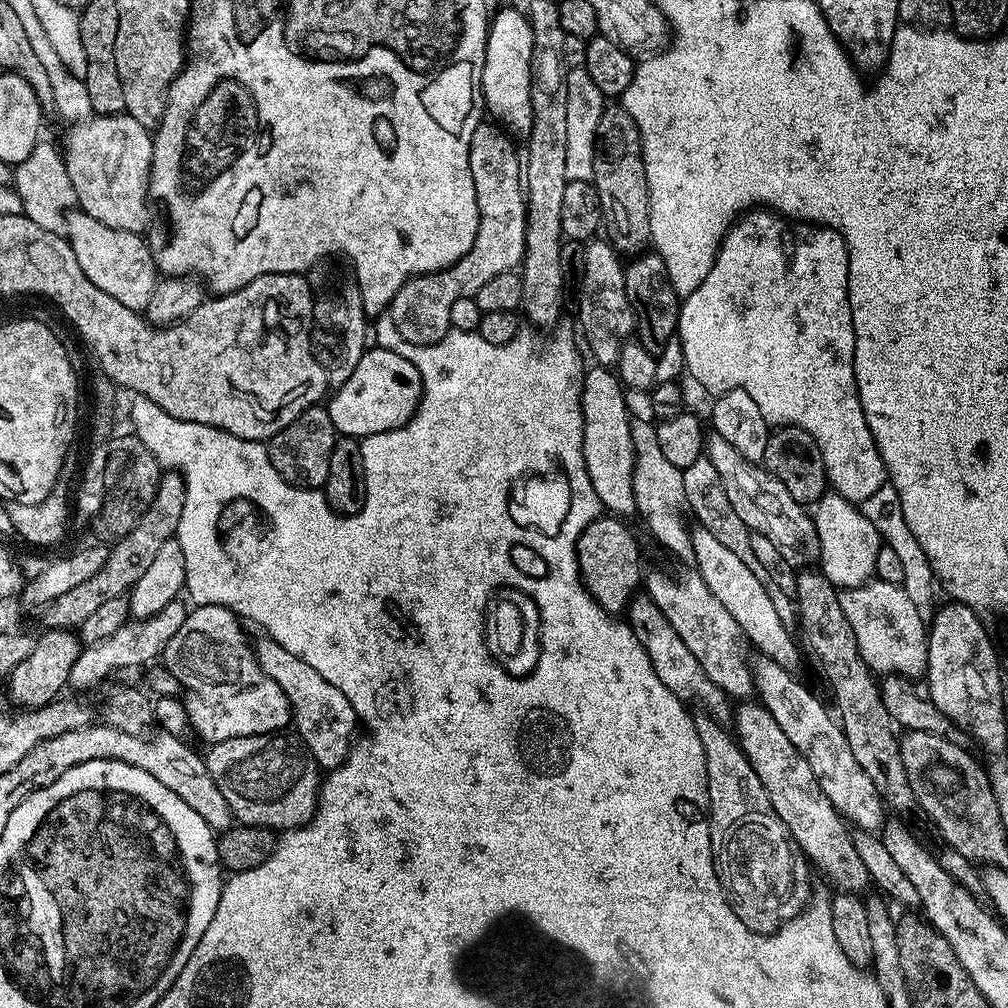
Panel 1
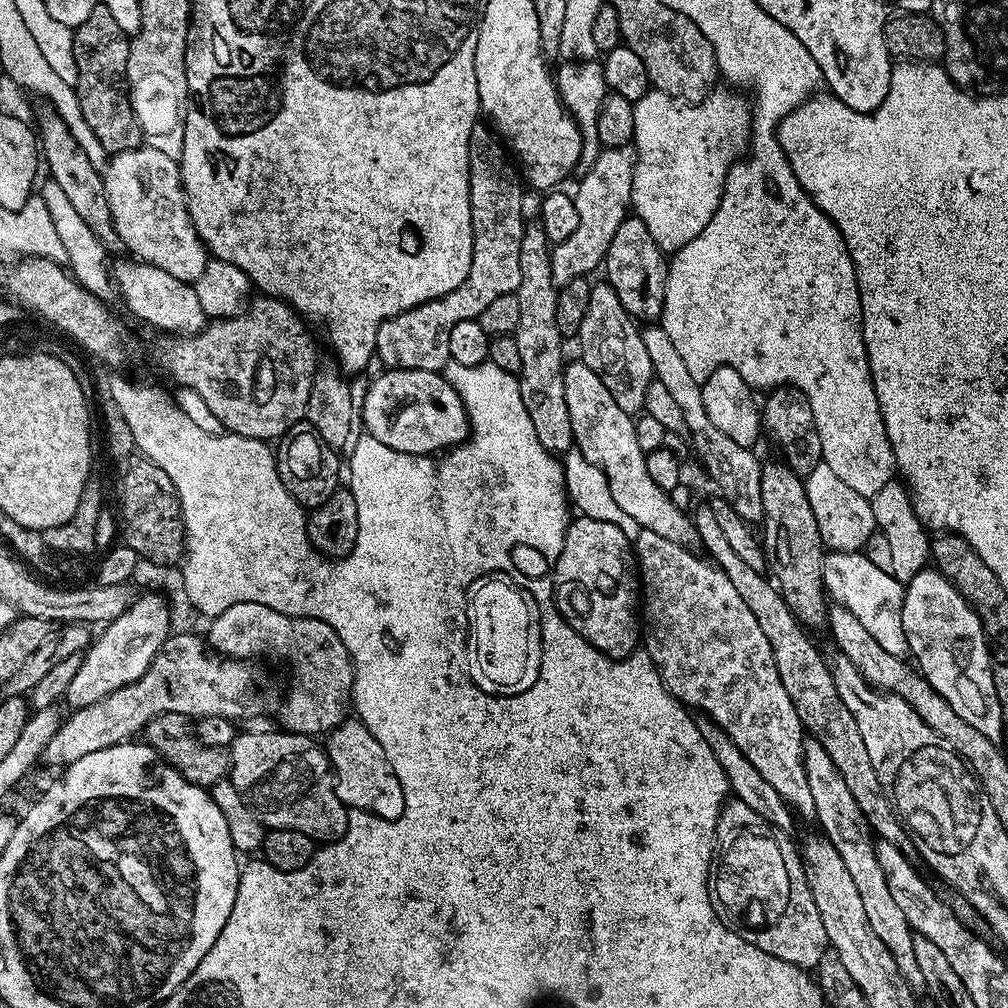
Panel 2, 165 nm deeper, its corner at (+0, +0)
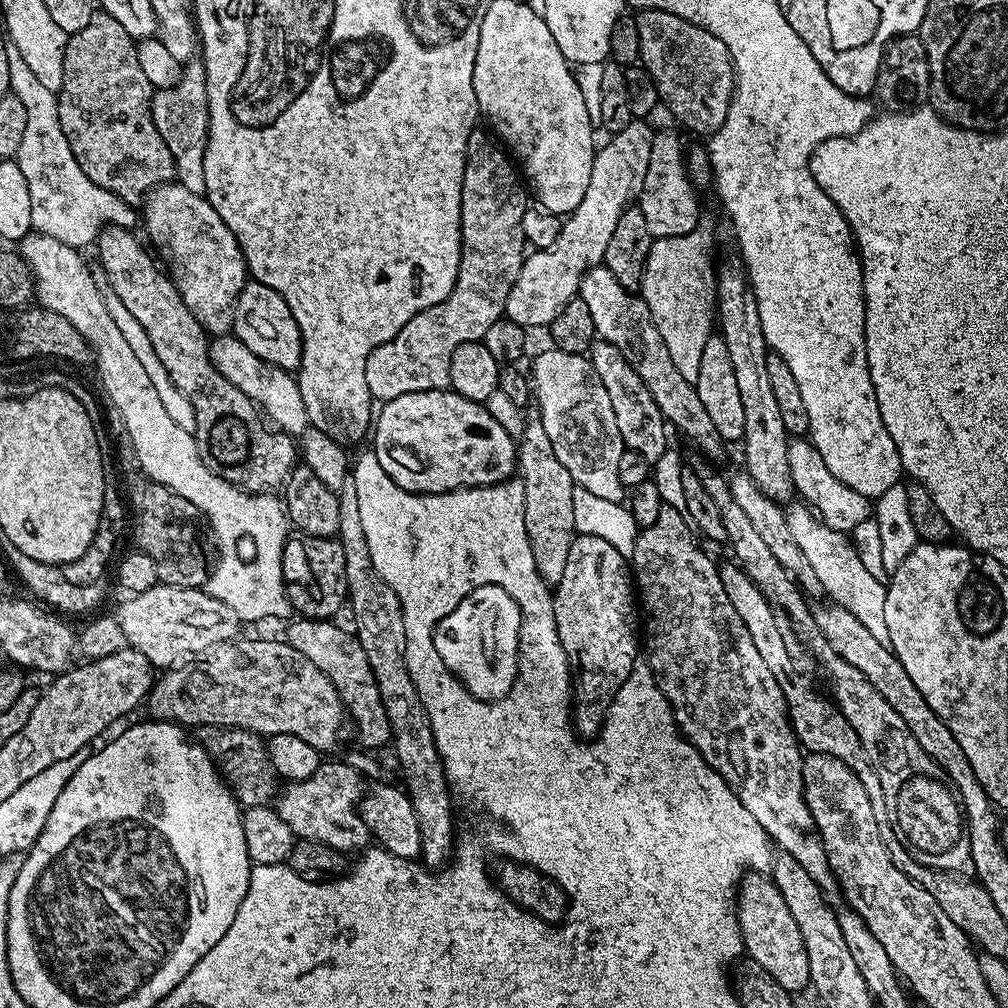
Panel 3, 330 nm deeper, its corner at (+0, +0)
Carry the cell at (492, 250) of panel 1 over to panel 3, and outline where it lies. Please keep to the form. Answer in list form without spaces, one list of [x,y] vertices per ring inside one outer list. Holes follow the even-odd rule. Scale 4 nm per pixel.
[[[473,130],[466,146],[460,203],[460,261],[454,290],[442,303],[414,314],[390,342],[378,346],[366,358],[366,386],[370,386],[373,401],[447,389],[454,350],[466,342],[483,341],[486,330],[504,316],[506,298],[510,298],[510,290],[518,282],[526,255],[526,241],[520,229],[526,188],[509,153],[487,131],[480,131]]]

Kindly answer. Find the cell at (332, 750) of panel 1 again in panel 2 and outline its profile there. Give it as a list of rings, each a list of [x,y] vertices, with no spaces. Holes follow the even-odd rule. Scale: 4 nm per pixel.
[[[348,718],[343,724],[327,733],[326,751],[328,763],[334,773],[336,793],[345,808],[357,808],[374,814],[378,820],[399,820],[405,808],[404,791],[392,763],[386,758],[386,750],[370,734],[366,724],[359,719]]]

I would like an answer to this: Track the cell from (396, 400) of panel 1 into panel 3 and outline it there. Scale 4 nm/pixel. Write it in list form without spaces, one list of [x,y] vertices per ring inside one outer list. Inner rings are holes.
[[[439,388],[429,392],[415,392],[414,394],[402,394],[393,400],[383,401],[379,405],[378,415],[374,420],[374,436],[376,432],[376,445],[374,451],[378,462],[382,462],[382,470],[402,490],[407,492],[452,492],[456,488],[481,488],[487,484],[499,484],[511,477],[514,472],[514,465],[518,460],[518,444],[514,439],[513,433],[505,425],[497,422],[491,414],[488,413],[487,407],[481,401],[462,398],[456,392]]]

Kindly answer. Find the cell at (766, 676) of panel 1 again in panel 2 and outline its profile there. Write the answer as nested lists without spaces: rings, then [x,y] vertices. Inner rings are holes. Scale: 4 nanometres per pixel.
[[[808,738],[804,742],[804,766],[806,781],[810,784],[811,797],[814,798],[814,820],[820,823],[819,831],[838,850],[838,854],[850,870],[854,878],[854,886],[858,886],[858,894],[862,894],[862,906],[866,906],[866,914],[878,934],[882,944],[890,954],[894,954],[894,962],[898,962],[898,970],[905,982],[913,990],[924,988],[922,970],[918,970],[918,958],[914,958],[914,931],[906,922],[906,914],[902,914],[898,902],[890,894],[890,886],[886,882],[886,874],[882,874],[880,860],[876,857],[876,844],[873,833],[860,812],[850,786],[842,778],[838,766],[826,754],[826,750],[816,740]]]

